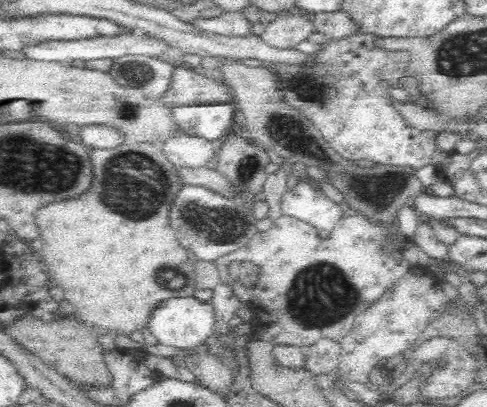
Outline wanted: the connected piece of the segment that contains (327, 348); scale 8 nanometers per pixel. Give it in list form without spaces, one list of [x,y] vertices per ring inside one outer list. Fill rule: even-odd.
[[[320,337],[310,346],[301,348],[302,352],[308,351],[308,362],[305,368],[314,373],[334,373],[340,360],[341,346],[338,339]]]

